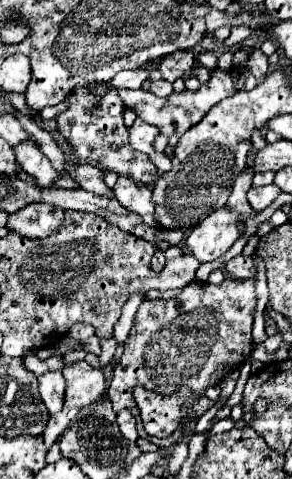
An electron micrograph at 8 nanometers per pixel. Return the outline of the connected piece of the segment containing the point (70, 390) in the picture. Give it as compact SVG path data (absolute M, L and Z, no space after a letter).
M86 361L66 365L62 371L66 379L64 407L86 409L94 405L106 391L106 377L102 369L90 367Z

